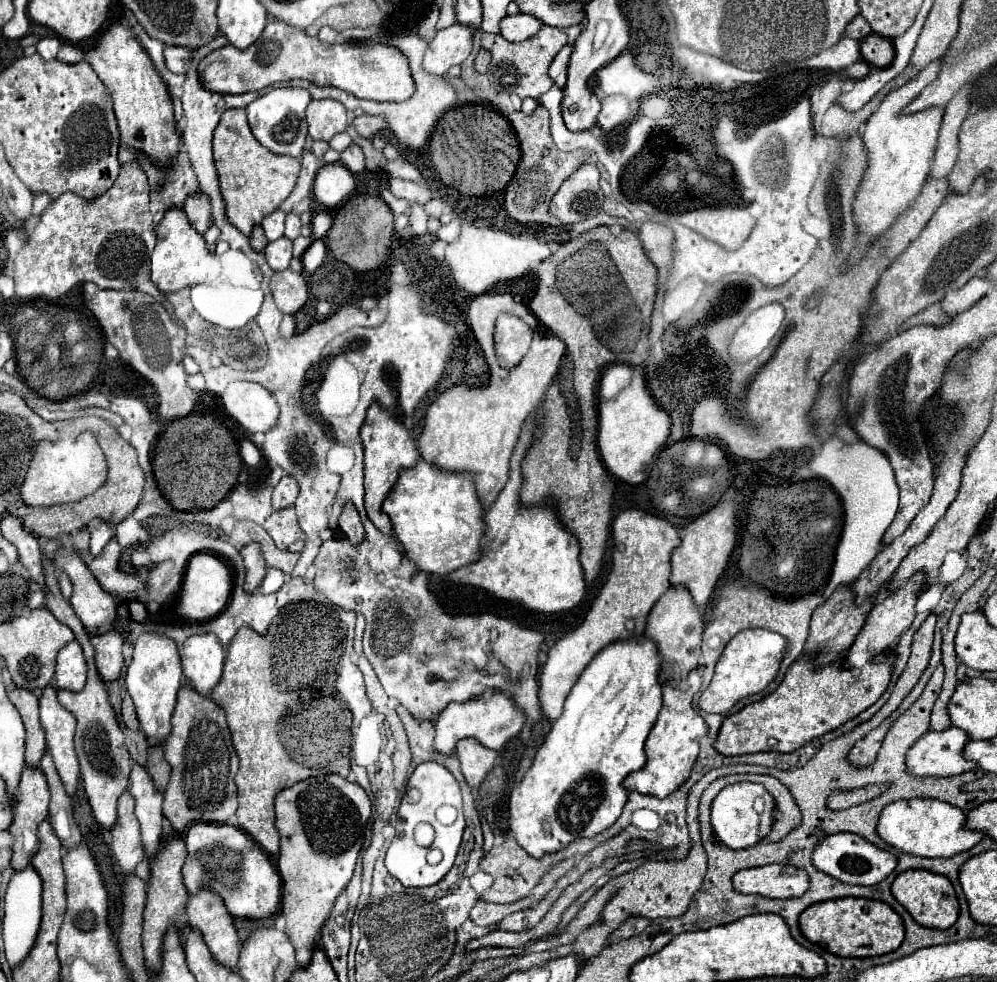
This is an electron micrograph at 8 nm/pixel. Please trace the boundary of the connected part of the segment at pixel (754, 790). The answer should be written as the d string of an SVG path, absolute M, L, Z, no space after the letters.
M733 784L723 788L717 798L711 804L711 826L713 826L713 834L715 838L725 844L727 848L749 848L755 846L757 842L761 842L773 824L773 798L767 794L767 790L761 784Z

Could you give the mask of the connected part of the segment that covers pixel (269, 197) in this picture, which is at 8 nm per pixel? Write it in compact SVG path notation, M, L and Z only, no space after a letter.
M241 108L223 112L213 136L213 158L221 194L227 204L227 218L245 236L249 236L253 226L261 224L263 216L277 210L277 206L291 194L301 166L299 158L277 156L261 146L251 134L245 110Z

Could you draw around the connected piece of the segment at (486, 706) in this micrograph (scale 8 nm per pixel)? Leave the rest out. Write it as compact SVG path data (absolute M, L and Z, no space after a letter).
M495 690L493 696L489 698L479 696L469 702L453 702L453 704L447 704L447 708L441 710L441 714L437 716L435 748L441 754L453 754L455 744L461 738L471 736L471 738L477 738L483 746L491 750L499 750L509 738L519 734L519 730L523 728L523 722L525 722L525 714L513 708L513 696L509 696L509 692L503 692L503 690Z

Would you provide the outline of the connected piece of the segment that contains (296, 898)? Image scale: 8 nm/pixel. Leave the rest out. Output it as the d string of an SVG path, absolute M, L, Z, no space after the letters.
M321 774L321 776L301 780L289 788L283 788L275 796L275 814L277 814L275 828L279 830L279 838L281 838L277 870L283 882L281 914L287 920L285 934L289 936L297 952L299 966L307 966L311 960L311 952L315 948L315 938L319 936L321 926L329 918L333 902L337 900L337 896L343 892L343 888L353 876L355 860L363 846L363 832L367 820L371 818L371 800L359 784L349 782L337 774Z

